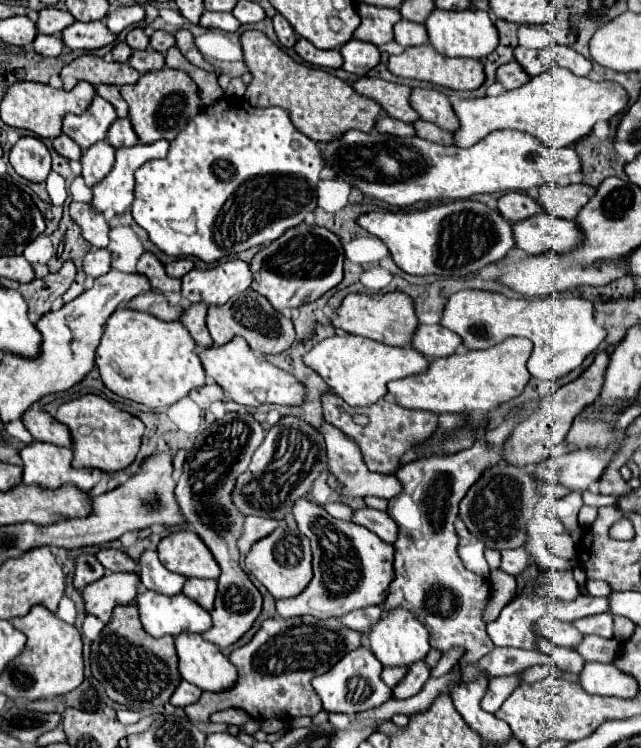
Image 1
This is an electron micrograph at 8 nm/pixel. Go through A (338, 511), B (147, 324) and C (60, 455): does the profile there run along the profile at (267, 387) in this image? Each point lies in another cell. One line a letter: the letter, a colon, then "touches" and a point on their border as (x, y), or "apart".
A: apart
B: touches (202, 364)
C: apart

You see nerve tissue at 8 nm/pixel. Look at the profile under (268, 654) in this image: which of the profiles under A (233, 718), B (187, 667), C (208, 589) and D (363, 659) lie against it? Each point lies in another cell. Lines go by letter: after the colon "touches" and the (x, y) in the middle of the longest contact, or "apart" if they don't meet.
A: touches (229, 708)
B: touches (233, 684)
C: apart
D: touches (326, 672)

